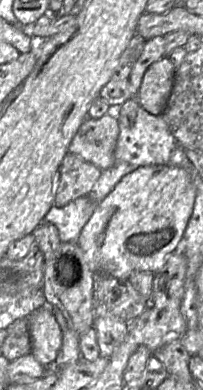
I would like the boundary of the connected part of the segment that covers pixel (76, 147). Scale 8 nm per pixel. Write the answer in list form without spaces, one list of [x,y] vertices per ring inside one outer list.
[[[109,106],[108,112],[99,119],[87,117],[74,135],[68,153],[81,157],[101,171],[111,168],[120,131],[119,108]]]

